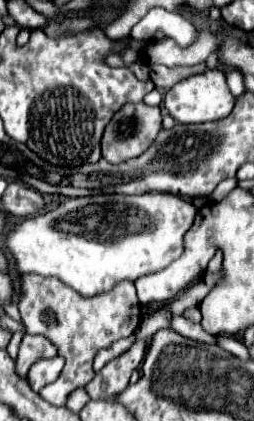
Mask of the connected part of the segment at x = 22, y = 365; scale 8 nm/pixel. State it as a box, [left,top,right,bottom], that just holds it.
[16,334,56,378]

